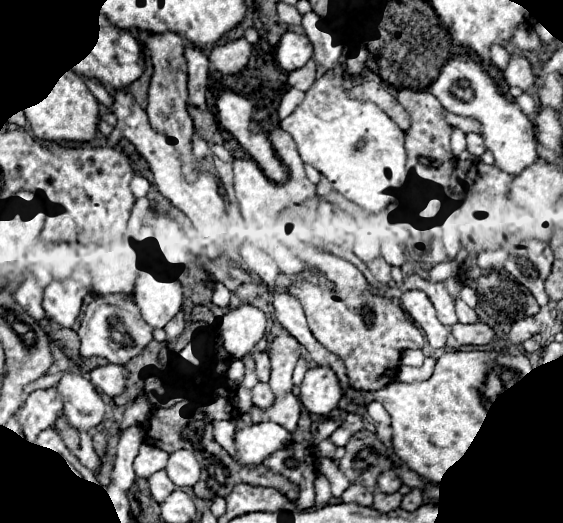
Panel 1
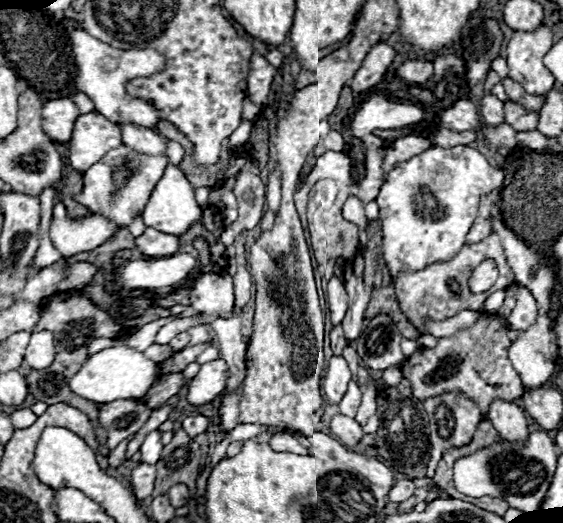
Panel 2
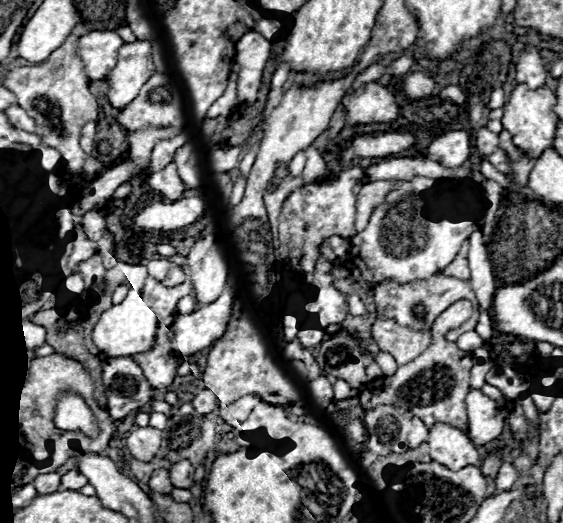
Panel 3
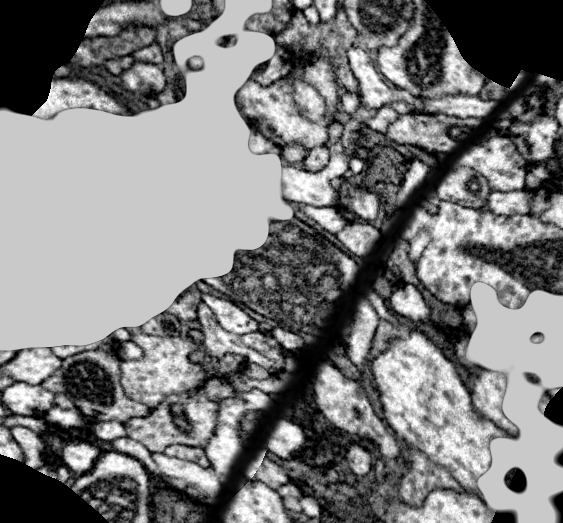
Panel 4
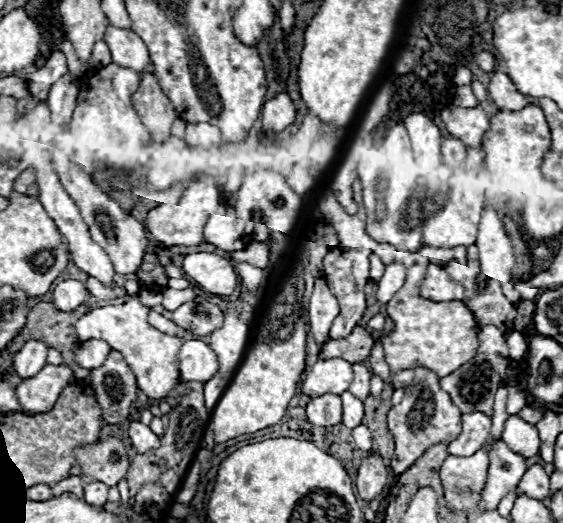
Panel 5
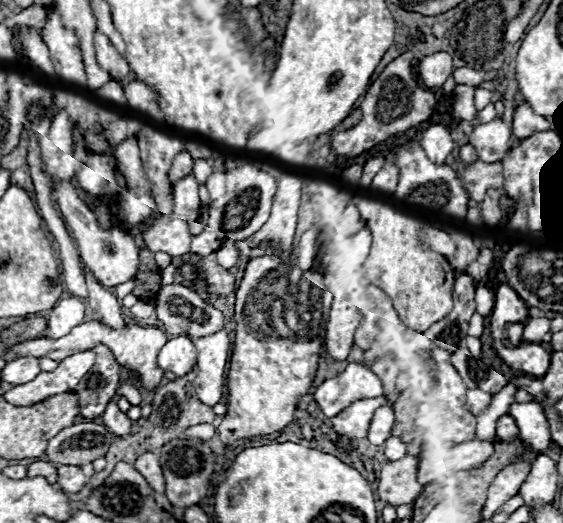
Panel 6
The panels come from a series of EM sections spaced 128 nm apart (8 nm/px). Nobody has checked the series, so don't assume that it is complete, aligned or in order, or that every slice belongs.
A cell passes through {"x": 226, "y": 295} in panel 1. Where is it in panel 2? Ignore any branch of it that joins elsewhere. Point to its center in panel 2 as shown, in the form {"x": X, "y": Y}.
{"x": 251, "y": 193}

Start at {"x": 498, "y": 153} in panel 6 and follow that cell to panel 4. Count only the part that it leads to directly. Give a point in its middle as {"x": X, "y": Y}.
{"x": 269, "y": 474}

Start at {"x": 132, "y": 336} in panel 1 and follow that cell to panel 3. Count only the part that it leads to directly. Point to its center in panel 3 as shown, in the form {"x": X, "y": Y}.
{"x": 167, "y": 101}

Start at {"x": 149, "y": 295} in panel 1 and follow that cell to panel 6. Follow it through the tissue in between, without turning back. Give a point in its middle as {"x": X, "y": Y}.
{"x": 206, "y": 244}

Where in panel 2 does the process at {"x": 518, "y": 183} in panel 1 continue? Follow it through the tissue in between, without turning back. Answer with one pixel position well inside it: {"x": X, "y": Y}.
{"x": 545, "y": 407}

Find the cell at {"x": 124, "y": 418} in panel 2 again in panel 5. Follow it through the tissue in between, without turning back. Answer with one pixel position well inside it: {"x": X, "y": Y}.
{"x": 115, "y": 388}

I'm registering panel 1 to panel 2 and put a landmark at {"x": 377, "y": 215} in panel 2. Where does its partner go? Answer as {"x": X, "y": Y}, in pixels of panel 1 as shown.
{"x": 319, "y": 179}

